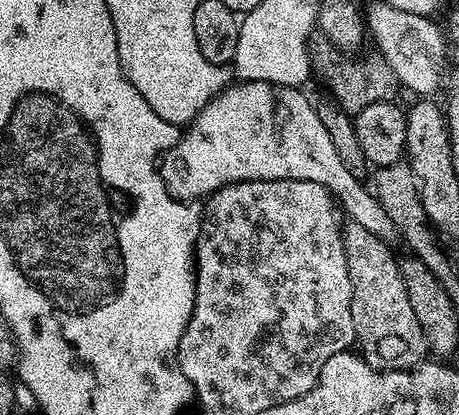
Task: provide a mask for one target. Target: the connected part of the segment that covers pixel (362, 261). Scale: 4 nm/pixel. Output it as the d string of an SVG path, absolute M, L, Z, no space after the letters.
M348 221L343 228L345 244L345 264L349 268L349 284L351 285L351 311L353 312L353 328L358 353L375 370L413 370L428 357L425 336L417 322L416 313L409 304L408 293L402 282L399 271L400 261L391 251L388 243L382 242L373 232L365 232L361 224Z

